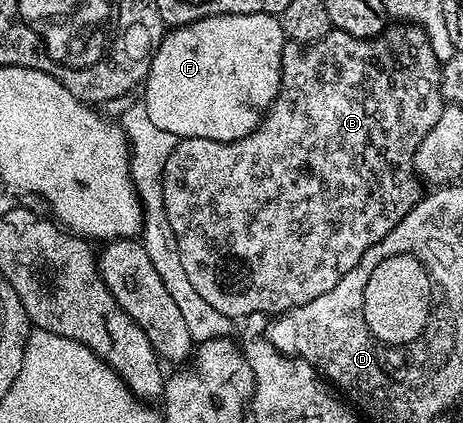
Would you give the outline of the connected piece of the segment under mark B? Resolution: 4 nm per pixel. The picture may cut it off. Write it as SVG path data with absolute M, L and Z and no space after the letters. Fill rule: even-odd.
M392 25L383 35L375 39L359 39L345 31L331 30L326 37L316 43L285 42L282 53L282 73L280 74L280 92L273 101L264 122L252 130L246 137L238 141L210 141L202 137L179 140L166 160L162 173L162 198L165 202L166 217L174 229L181 251L183 268L190 277L194 290L218 312L229 317L243 317L250 313L263 313L275 317L290 313L296 307L306 305L310 301L322 297L322 293L330 293L334 285L375 243L380 243L394 230L398 221L414 209L414 205L422 198L421 180L415 169L415 151L422 139L442 116L446 106L444 94L440 91L440 69L442 64L434 57L434 49L430 49L430 41L421 27L415 25ZM412 47L416 50L416 59L408 59L412 55Z

